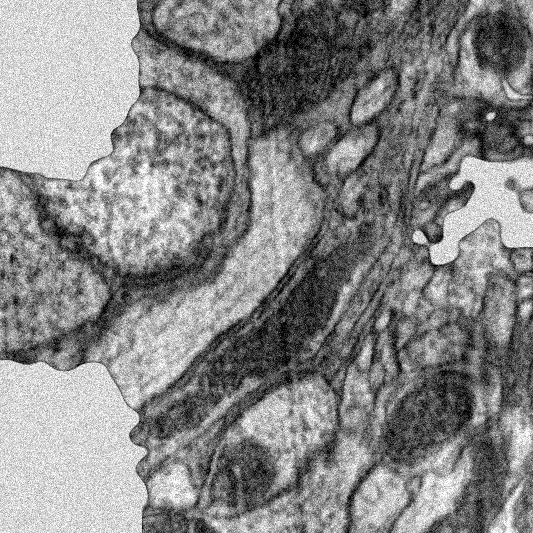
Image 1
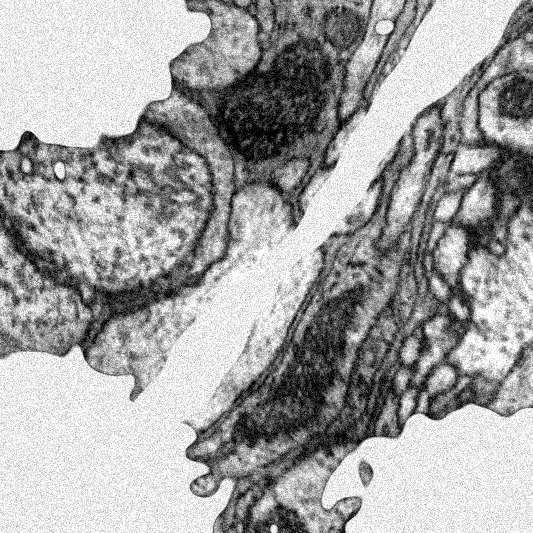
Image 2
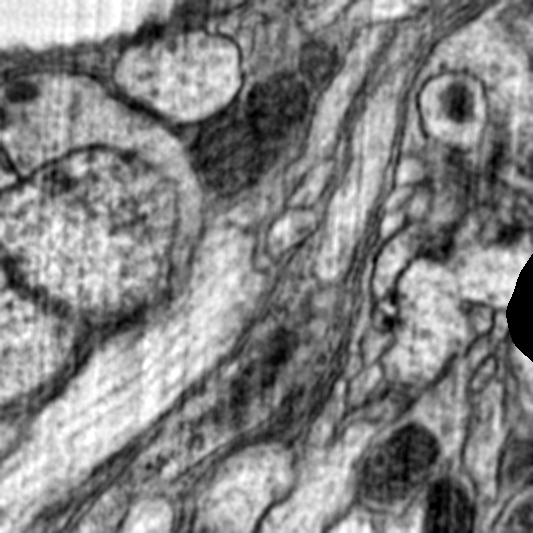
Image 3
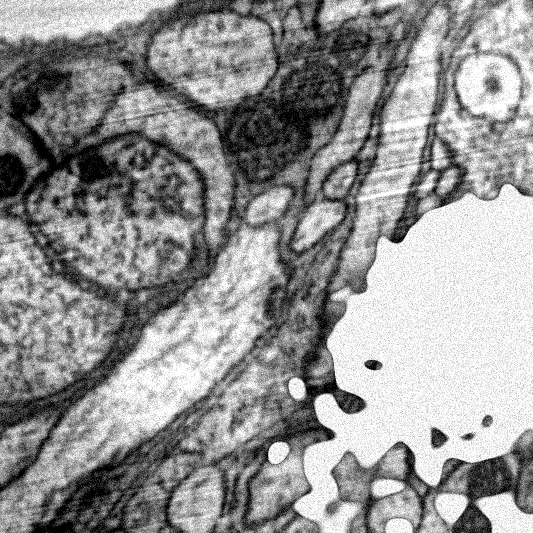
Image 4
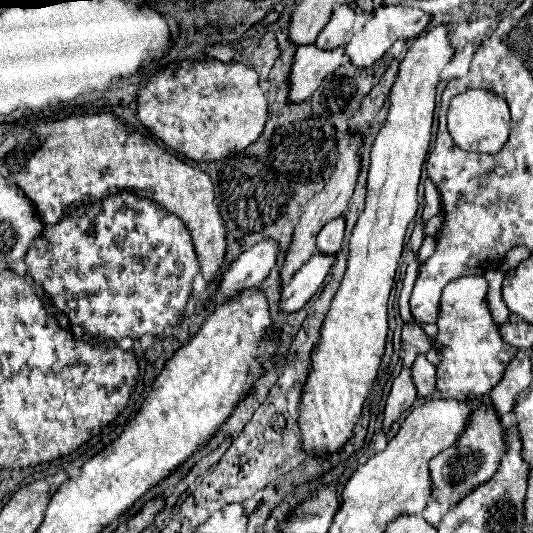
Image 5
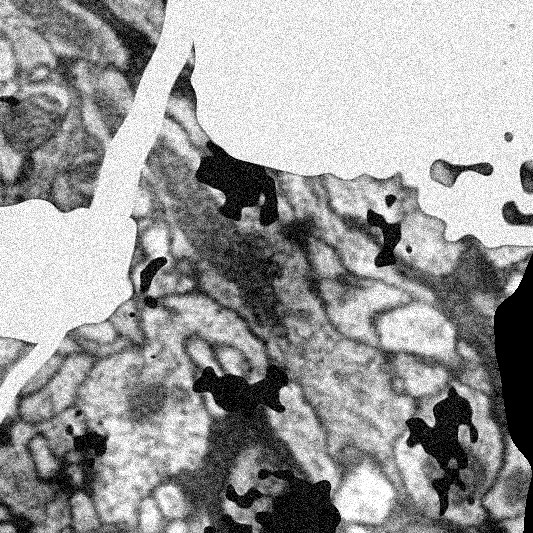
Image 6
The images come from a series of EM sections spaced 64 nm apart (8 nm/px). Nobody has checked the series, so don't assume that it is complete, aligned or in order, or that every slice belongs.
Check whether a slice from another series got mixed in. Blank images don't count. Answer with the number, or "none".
6

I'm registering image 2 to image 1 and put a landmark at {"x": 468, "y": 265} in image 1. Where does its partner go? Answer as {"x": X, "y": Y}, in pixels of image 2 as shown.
{"x": 503, "y": 326}

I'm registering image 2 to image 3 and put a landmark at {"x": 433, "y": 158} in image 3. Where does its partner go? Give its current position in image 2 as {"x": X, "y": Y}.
{"x": 488, "y": 150}

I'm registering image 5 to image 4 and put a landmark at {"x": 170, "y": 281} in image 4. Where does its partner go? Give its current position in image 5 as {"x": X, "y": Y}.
{"x": 173, "y": 334}

